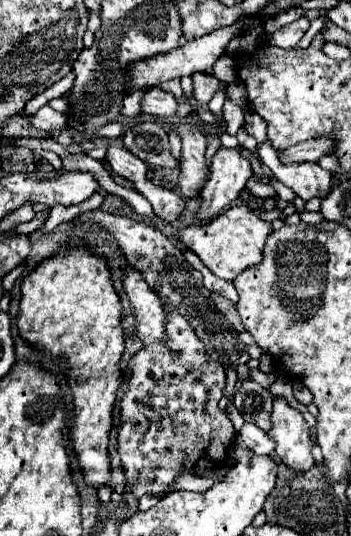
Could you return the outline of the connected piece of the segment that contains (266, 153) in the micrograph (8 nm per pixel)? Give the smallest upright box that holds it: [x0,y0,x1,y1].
[256,140,332,200]

